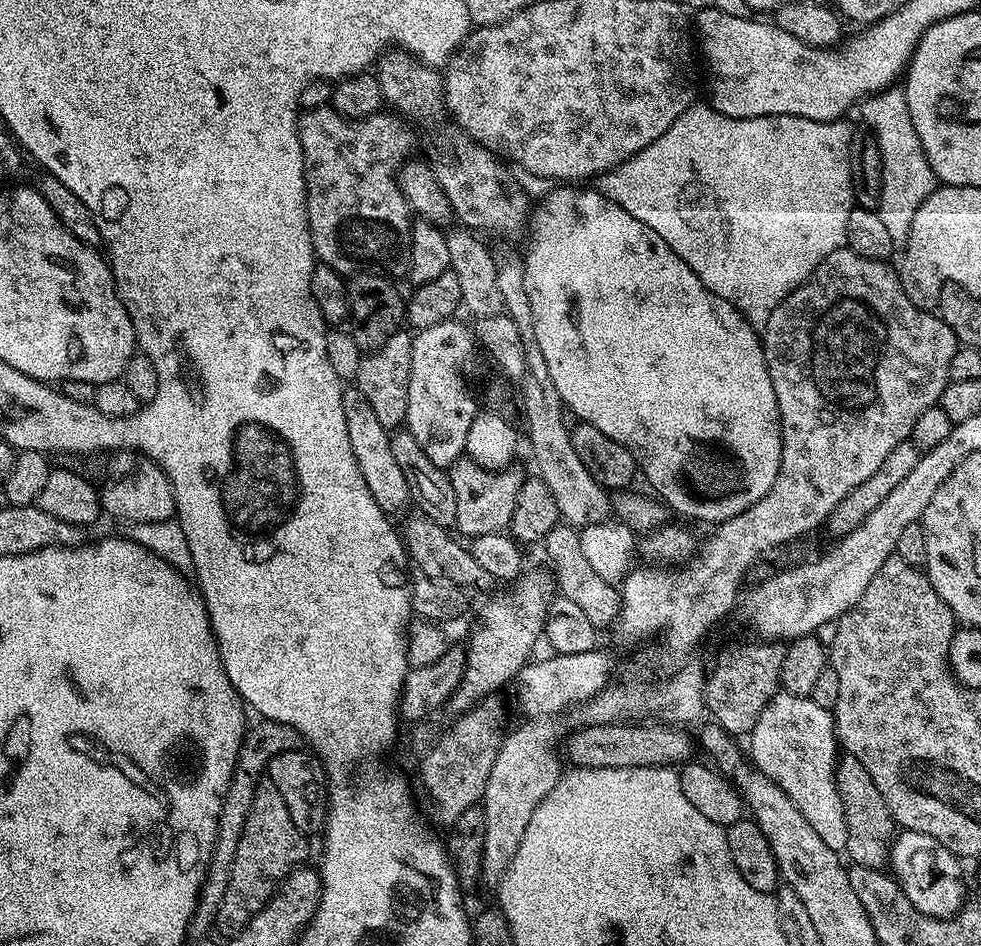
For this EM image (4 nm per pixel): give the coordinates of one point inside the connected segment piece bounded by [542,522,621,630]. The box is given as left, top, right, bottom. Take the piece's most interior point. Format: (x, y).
(575, 579)

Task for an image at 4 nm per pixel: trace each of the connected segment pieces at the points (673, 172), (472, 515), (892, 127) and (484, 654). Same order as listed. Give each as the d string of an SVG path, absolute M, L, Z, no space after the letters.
M693 103L691 108L678 117L650 146L646 146L638 154L634 154L626 162L622 162L617 168L611 168L603 172L598 178L598 191L606 198L610 198L626 214L634 214L638 222L646 222L694 274L698 274L708 289L718 298L726 298L730 306L734 306L752 327L762 330L766 322L770 322L770 314L779 304L800 285L805 284L812 277L812 271L834 250L845 247L846 244L846 221L850 218L850 210L854 206L852 199L852 175L850 174L850 146L854 135L854 128L847 124L847 119L838 120L807 120L801 116L759 116L758 118L730 118L721 112L715 112L707 103Z
M461 458L450 466L448 477L454 486L454 495L458 502L454 528L461 537L473 538L495 532L503 533L511 525L514 506L518 502L518 490L526 479L525 473L520 473L516 466L491 472L478 466L478 462Z
M899 87L885 88L883 92L867 97L859 108L860 116L869 124L865 125L874 133L880 151L882 190L878 211L893 245L903 246L908 243L908 228L918 206L922 206L929 194L936 191L938 181L922 150L922 142L918 142L914 122L910 122L908 103Z
M526 574L518 578L511 588L508 596L500 594L486 603L472 626L466 643L464 677L446 705L452 714L468 712L475 704L499 693L496 691L506 687L511 680L513 683L521 669L531 661L531 654L537 642L541 641L550 603L541 580Z

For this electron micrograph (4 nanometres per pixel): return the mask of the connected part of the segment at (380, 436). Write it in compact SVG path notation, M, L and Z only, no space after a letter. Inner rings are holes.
M355 386L344 388L342 410L346 410L346 430L350 433L350 450L354 450L354 462L358 462L358 470L362 470L362 478L366 478L366 486L370 486L374 502L378 502L378 506L382 506L382 510L389 514L403 513L409 507L408 500L410 504L408 473L402 470L402 466L398 466L390 450L389 429L378 422L374 406L362 398L360 389Z

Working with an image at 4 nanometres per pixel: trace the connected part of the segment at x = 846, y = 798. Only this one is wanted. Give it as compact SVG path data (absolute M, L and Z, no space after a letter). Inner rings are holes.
M847 754L836 761L836 789L844 803L847 859L852 864L883 869L889 863L894 833L898 828L890 814L890 806L886 806L886 798L882 798L878 786L874 786L874 778L870 778L866 766Z

